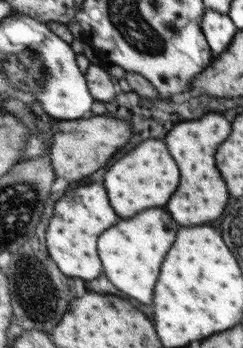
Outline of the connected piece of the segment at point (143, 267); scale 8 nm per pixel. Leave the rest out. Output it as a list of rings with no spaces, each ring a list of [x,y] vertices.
[[[148,209],[104,231],[98,239],[98,253],[104,263],[106,277],[126,295],[140,303],[152,303],[152,291],[160,273],[160,263],[170,251],[180,225],[170,219],[164,209]]]

